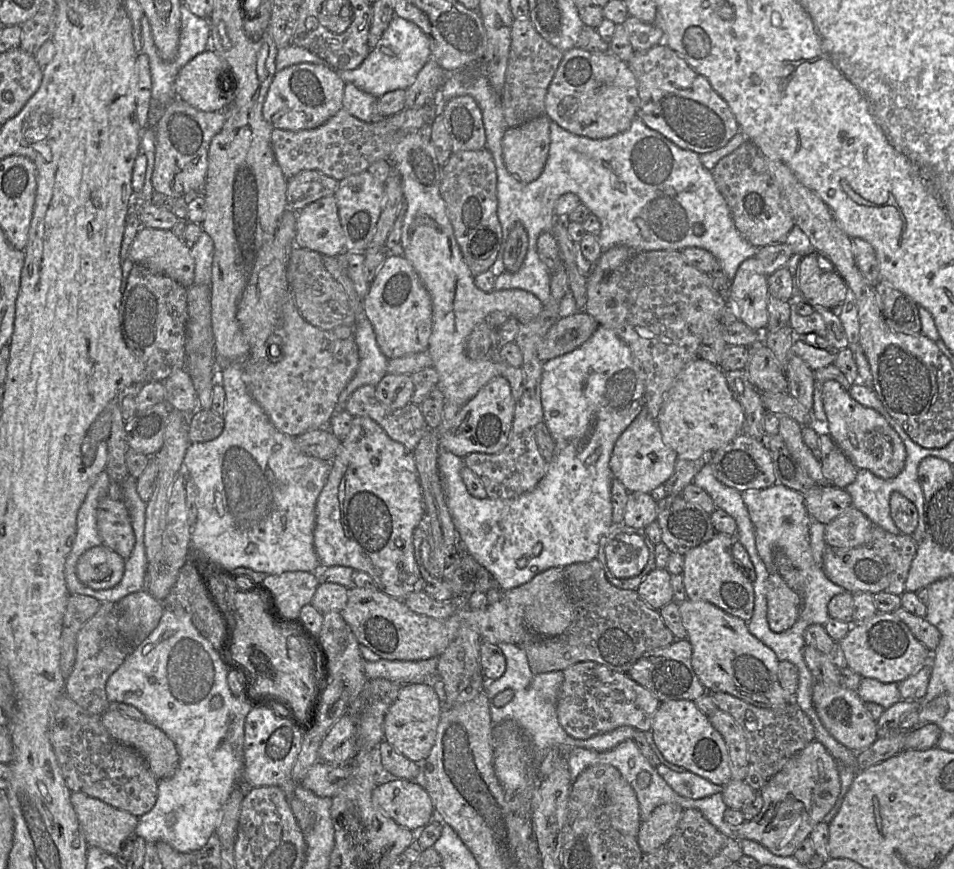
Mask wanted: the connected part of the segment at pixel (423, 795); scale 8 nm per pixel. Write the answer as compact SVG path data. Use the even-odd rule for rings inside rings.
M395 778L381 783L372 799L383 814L412 832L419 832L435 817L431 797L415 780Z

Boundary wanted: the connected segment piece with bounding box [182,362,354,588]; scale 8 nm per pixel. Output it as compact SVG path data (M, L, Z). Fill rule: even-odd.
M243 362L233 363L223 369L218 369L218 381L225 391L225 409L222 414L224 420L224 428L221 434L210 441L190 443L183 460L183 474L186 478L192 480L198 491L196 507L197 518L193 528L200 528L201 548L204 557L202 559L203 566L206 566L207 561L223 561L225 563L233 563L236 565L232 567L249 568L255 572L262 572L265 574L275 575L288 571L305 571L314 572L318 574L319 583L333 582L338 583L346 588L354 585L353 573L354 569L347 566L333 565L326 568L320 567L320 562L314 548L314 528L315 528L315 507L317 499L326 483L327 477L331 468L331 461L321 460L304 454L296 445L295 437L287 435L279 431L270 421L267 414L261 406L250 395L247 385L244 380Z

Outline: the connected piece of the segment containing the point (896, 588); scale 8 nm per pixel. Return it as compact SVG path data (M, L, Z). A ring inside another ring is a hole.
M873 524L871 538L864 546L869 546L886 564L889 574L886 591L901 596L916 554L916 543L911 535L895 535Z

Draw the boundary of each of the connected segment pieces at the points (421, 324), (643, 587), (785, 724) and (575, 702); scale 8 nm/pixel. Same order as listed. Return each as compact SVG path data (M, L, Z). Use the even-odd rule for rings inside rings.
M389 255L385 259L363 300L363 307L378 345L389 360L428 351L433 325L431 298L404 256Z
M655 567L636 591L648 606L659 611L673 599L671 574L665 568Z
M707 692L718 709L730 714L743 730L747 743L748 767L744 778L754 791L763 785L796 753L815 740L809 717L794 702L775 708L760 708L725 692Z
M592 661L578 662L562 671L564 679L556 705L560 725L576 739L588 739L621 726L649 731L660 700L626 673Z

